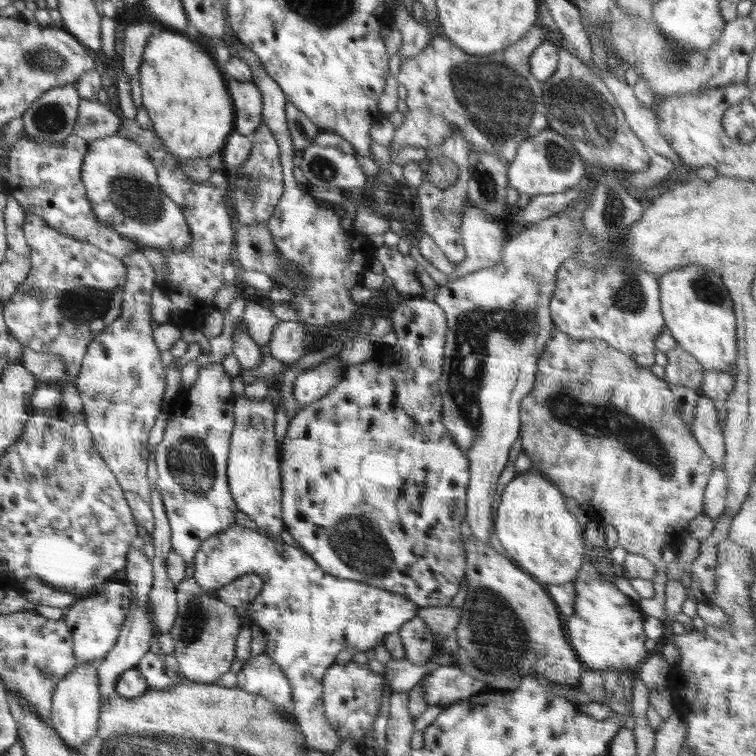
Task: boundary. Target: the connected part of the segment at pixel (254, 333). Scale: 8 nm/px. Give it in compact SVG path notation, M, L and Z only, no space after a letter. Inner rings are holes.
M250 292L245 294L245 304L244 321L248 329L247 334L256 344L266 345L271 340L274 326L280 324L280 319L256 302Z

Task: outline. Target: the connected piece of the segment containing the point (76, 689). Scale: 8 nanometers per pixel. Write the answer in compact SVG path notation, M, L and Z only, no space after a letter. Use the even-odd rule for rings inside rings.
M97 660L92 663L80 663L72 667L70 673L66 673L56 685L52 698L50 724L62 737L63 742L69 748L77 750L79 754L83 754L85 743L90 737L96 736L98 731L101 708L98 669L96 669L98 662Z

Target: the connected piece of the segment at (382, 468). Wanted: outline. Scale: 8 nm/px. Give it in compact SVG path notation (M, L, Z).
M413 296L408 301L400 303L392 312L392 324L396 336L394 349L400 352L400 362L404 364L388 364L383 362L359 363L348 366L346 374L338 384L322 396L320 400L311 402L298 409L289 421L282 449L279 452L281 486L282 486L282 521L287 532L308 553L324 572L341 579L355 580L372 587L386 589L397 595L402 595L416 603L419 607L437 607L448 605L458 592L464 572L466 572L466 555L464 541L460 533L460 524L467 515L467 489L470 481L469 460L453 441L450 432L442 424L440 388L438 380L442 376L444 366L444 348L448 330L446 313L432 300L424 296Z

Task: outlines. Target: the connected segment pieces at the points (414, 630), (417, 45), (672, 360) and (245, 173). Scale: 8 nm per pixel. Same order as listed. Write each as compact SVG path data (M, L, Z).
M415 615L405 622L397 632L403 642L406 660L422 666L434 653L434 634L427 622Z
M402 3L397 7L393 22L394 26L400 30L403 38L402 47L399 49L402 63L406 58L418 56L418 52L422 52L432 40L430 24L428 24L426 16L416 21L410 13L410 6L407 3Z
M676 346L666 353L668 359L665 368L664 381L676 387L694 388L699 390L703 383L704 368L681 347Z
M261 125L248 136L252 143L250 156L246 159L246 162L239 166L240 178L236 178L236 184L234 184L234 200L236 203L231 206L234 219L243 226L253 226L253 224L259 224L259 222L268 222L270 216L272 216L276 204L280 201L280 197L283 195L283 174L282 167L280 167L280 147L276 143L276 135L268 129L268 125Z

